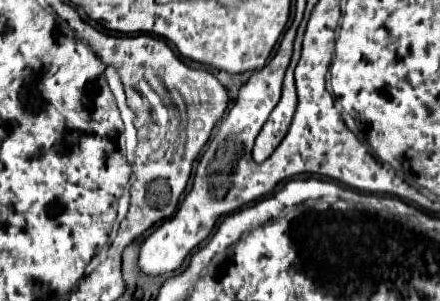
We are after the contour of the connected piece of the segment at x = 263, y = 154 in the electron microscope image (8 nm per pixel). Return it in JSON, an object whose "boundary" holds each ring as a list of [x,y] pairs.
{"boundary":[[[295,47],[291,65],[285,73],[285,81],[283,81],[283,95],[281,101],[277,103],[277,107],[273,109],[271,117],[267,119],[267,123],[263,125],[261,133],[255,139],[255,147],[253,147],[253,159],[257,163],[263,163],[273,151],[275,147],[281,143],[281,139],[285,137],[291,119],[295,115],[295,107],[297,107],[297,91],[295,91],[295,81],[293,81],[293,69],[299,61],[299,51],[301,47]]]}

